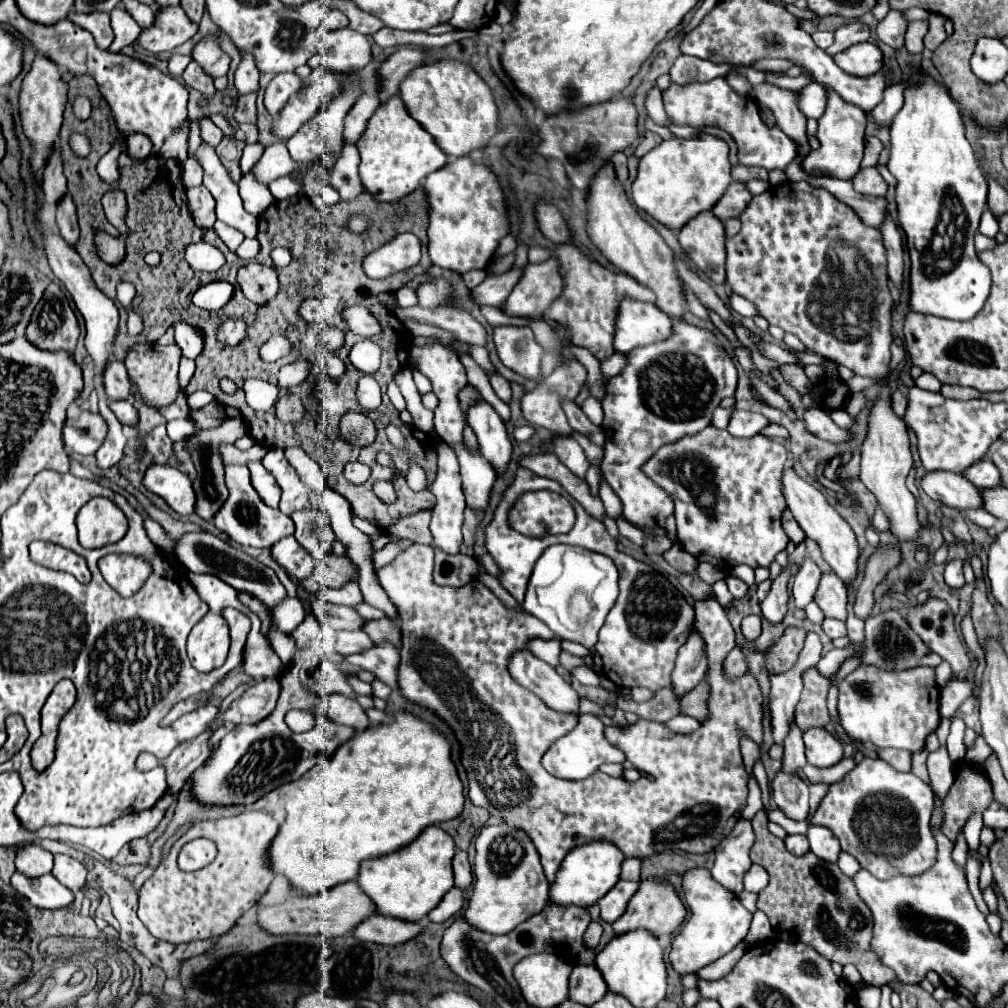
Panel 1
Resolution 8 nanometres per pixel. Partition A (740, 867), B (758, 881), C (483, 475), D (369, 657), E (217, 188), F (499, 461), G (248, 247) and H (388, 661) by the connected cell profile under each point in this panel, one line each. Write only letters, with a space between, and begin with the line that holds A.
A
B
C
D H
E
F
G

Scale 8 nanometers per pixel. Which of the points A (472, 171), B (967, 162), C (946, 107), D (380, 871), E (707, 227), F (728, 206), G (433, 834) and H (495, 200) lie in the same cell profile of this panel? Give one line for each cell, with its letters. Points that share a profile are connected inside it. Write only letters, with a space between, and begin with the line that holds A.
A H
B C
D G
E
F

